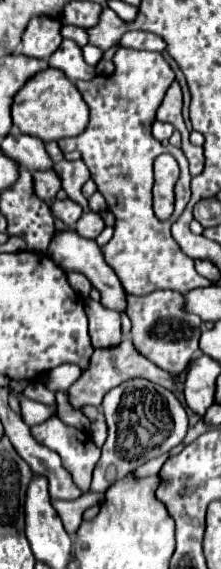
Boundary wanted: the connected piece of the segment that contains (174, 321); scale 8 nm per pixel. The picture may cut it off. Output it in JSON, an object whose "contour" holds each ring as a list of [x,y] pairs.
{"contour":[[[153,291],[151,295],[135,297],[127,295],[127,315],[133,323],[131,339],[135,349],[151,359],[157,367],[177,377],[185,371],[189,359],[197,353],[197,343],[201,335],[201,319],[195,315],[187,315],[183,307],[183,295],[177,291]]]}

